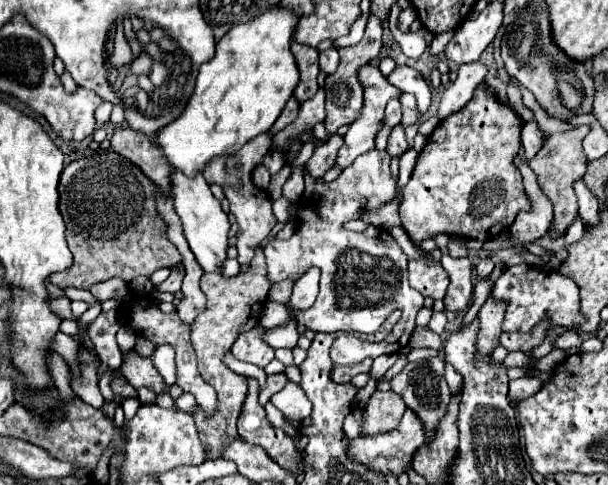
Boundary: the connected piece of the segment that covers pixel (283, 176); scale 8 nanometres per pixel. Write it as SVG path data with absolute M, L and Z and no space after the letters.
M284 165L284 167L280 170L280 172L278 172L278 174L271 177L270 185L267 191L272 201L275 201L282 196L283 185L285 184L290 174L290 165Z

